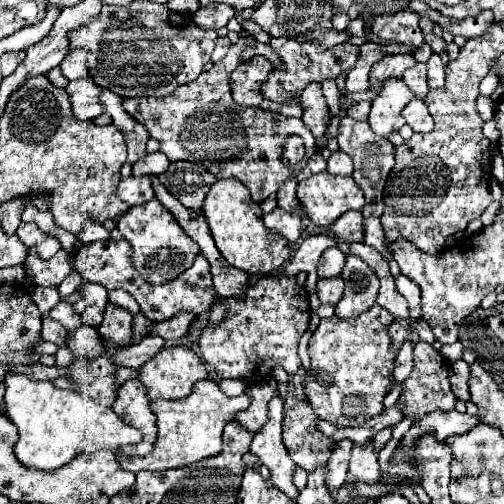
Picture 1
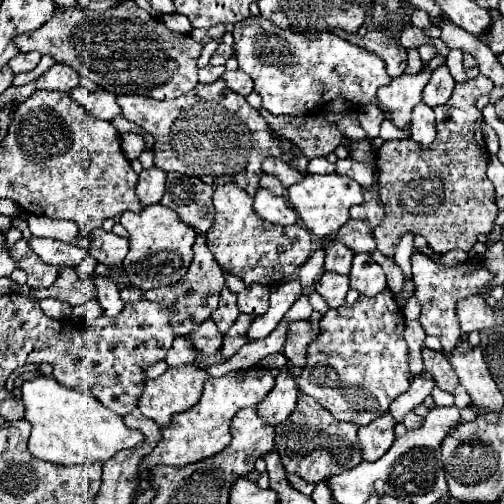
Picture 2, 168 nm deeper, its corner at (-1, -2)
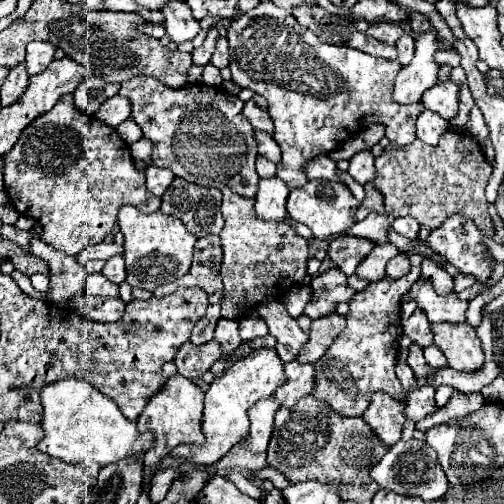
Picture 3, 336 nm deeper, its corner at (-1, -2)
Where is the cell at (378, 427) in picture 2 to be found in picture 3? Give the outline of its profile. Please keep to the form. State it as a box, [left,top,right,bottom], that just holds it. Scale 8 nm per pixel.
[362,392,406,446]

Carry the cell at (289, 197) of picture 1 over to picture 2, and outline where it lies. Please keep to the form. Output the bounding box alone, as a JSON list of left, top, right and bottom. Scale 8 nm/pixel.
[262,158,304,188]

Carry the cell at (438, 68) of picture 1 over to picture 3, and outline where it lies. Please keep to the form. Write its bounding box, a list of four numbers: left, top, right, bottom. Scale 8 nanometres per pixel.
[422,82,460,120]

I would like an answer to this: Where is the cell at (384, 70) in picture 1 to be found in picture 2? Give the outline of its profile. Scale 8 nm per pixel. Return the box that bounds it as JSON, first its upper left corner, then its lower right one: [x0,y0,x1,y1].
[334,30,406,78]

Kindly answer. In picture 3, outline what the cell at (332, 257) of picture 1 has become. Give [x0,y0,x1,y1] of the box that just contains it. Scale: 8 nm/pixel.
[328,234,376,276]

